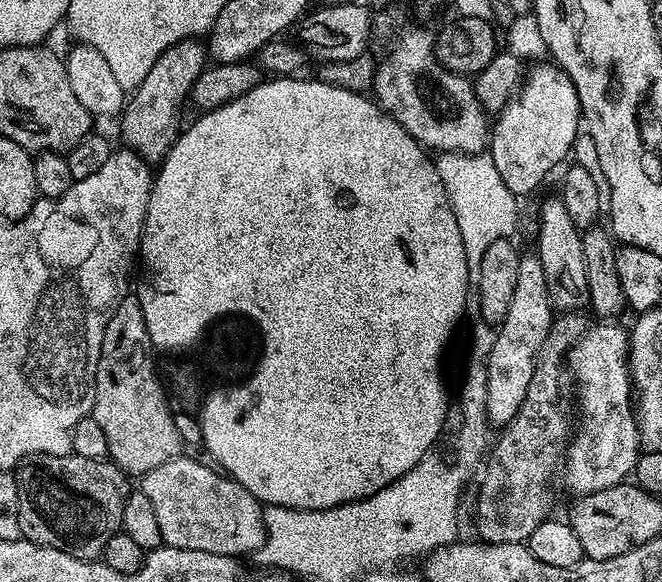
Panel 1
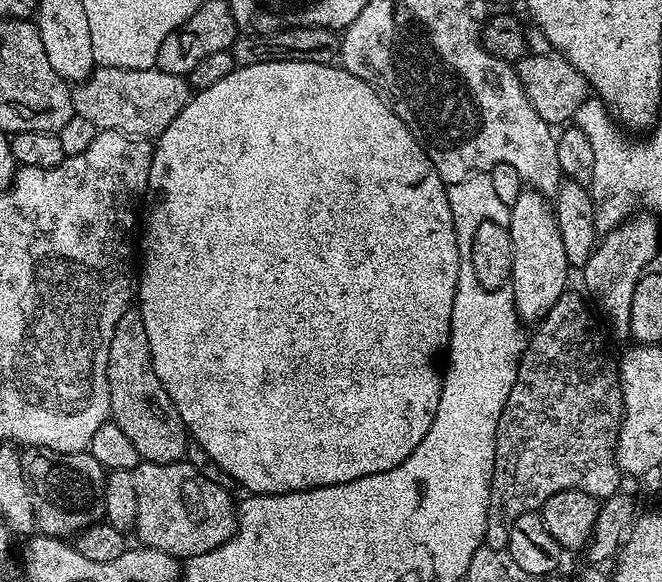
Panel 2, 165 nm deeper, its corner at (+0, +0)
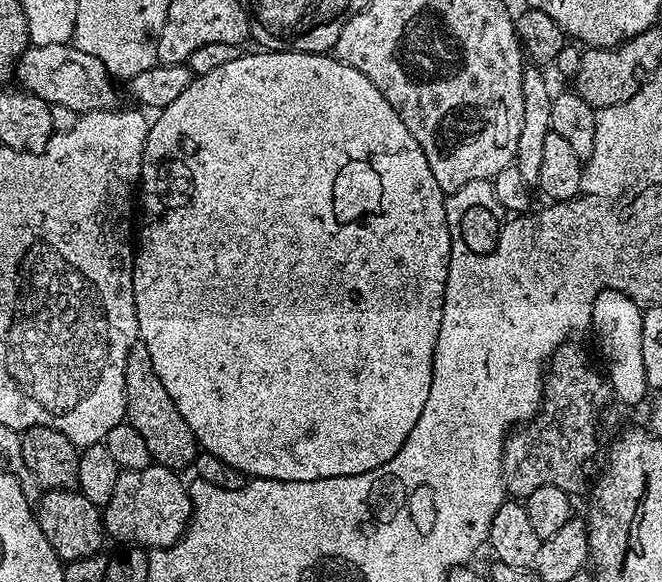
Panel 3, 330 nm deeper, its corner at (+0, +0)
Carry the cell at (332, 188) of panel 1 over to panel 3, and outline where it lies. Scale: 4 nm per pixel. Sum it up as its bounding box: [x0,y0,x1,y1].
[132,50,454,482]

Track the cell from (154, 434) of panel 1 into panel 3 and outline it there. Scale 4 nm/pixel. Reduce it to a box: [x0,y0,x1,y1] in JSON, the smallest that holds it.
[126,342,198,470]

